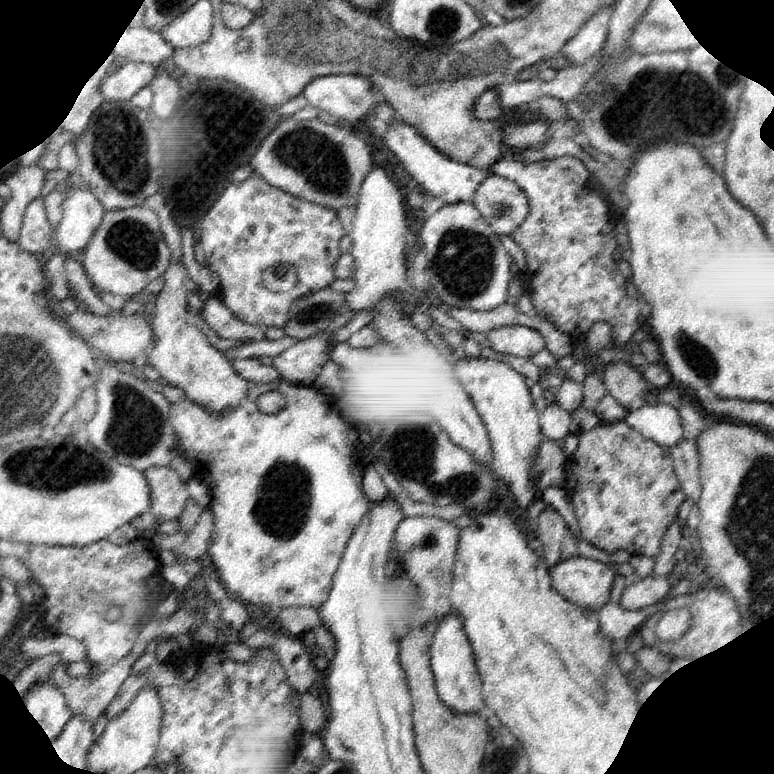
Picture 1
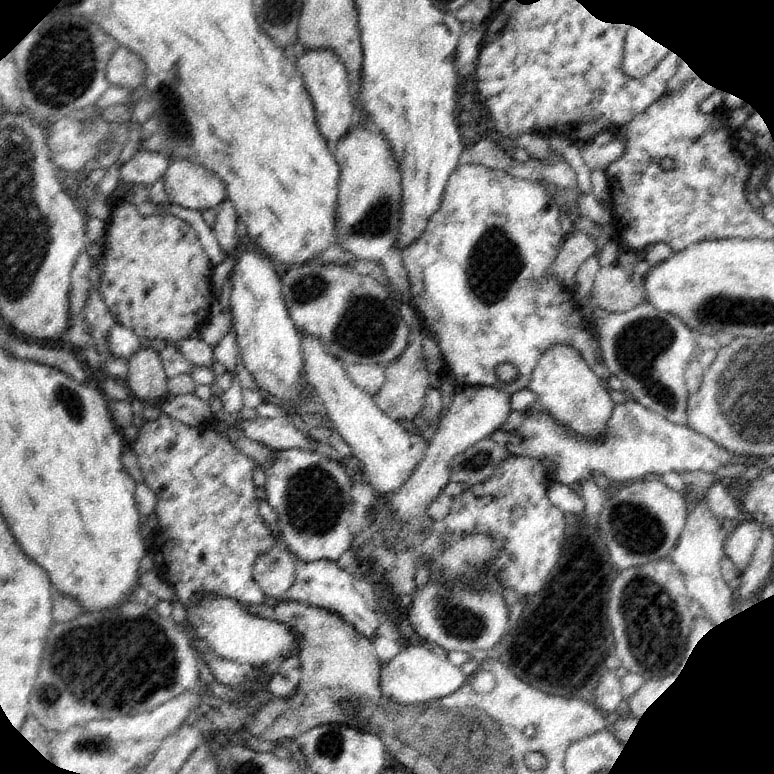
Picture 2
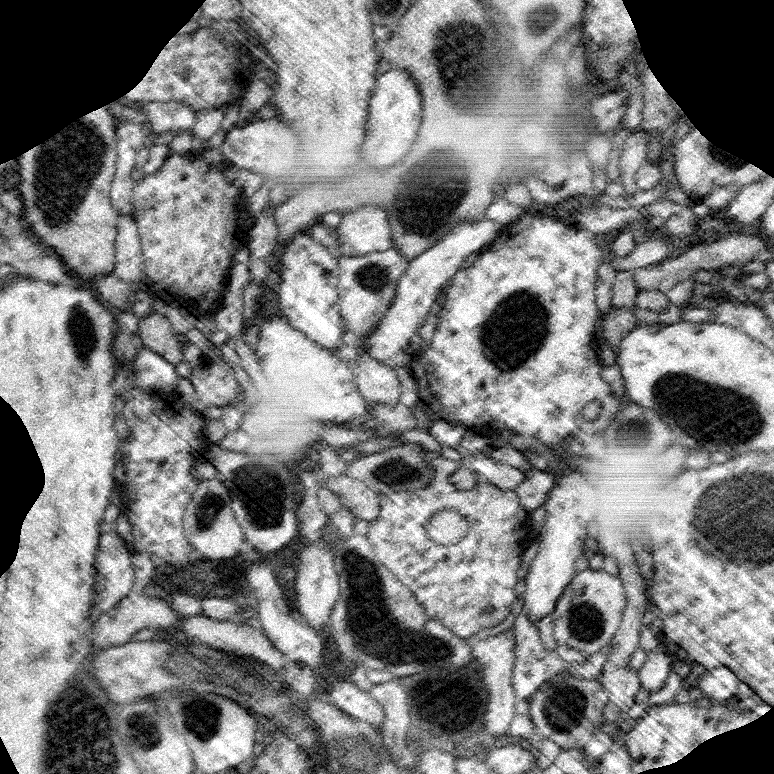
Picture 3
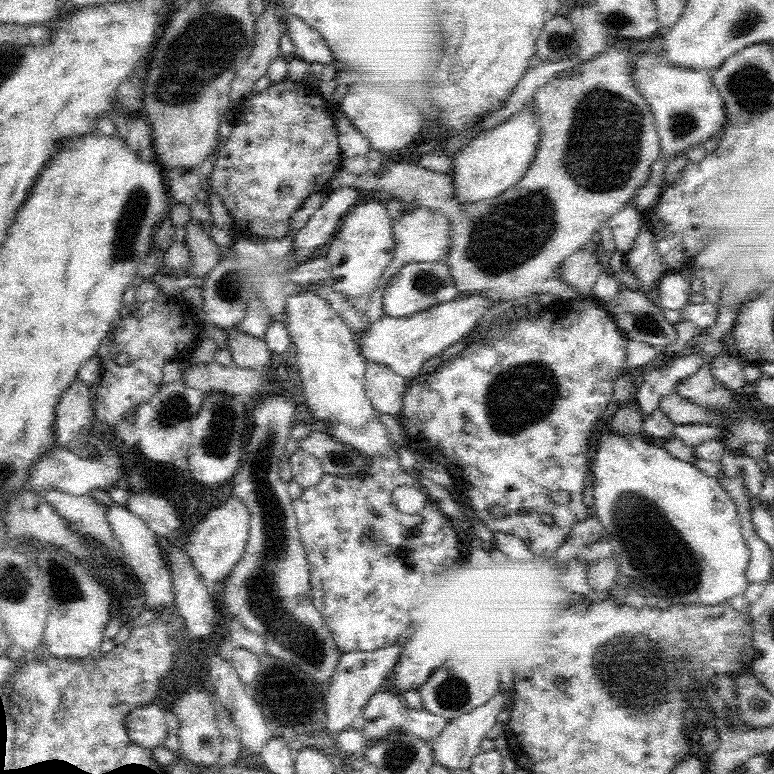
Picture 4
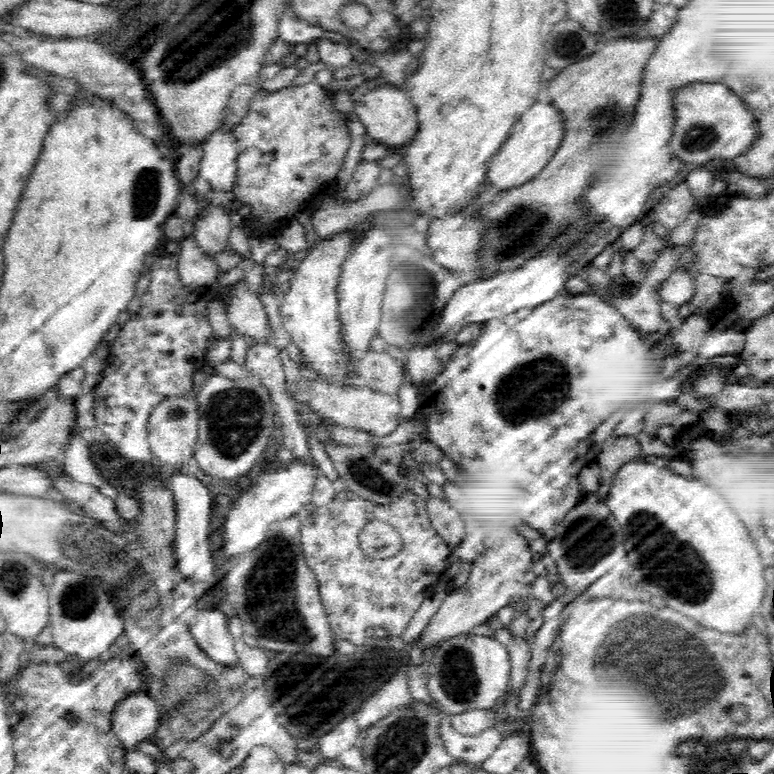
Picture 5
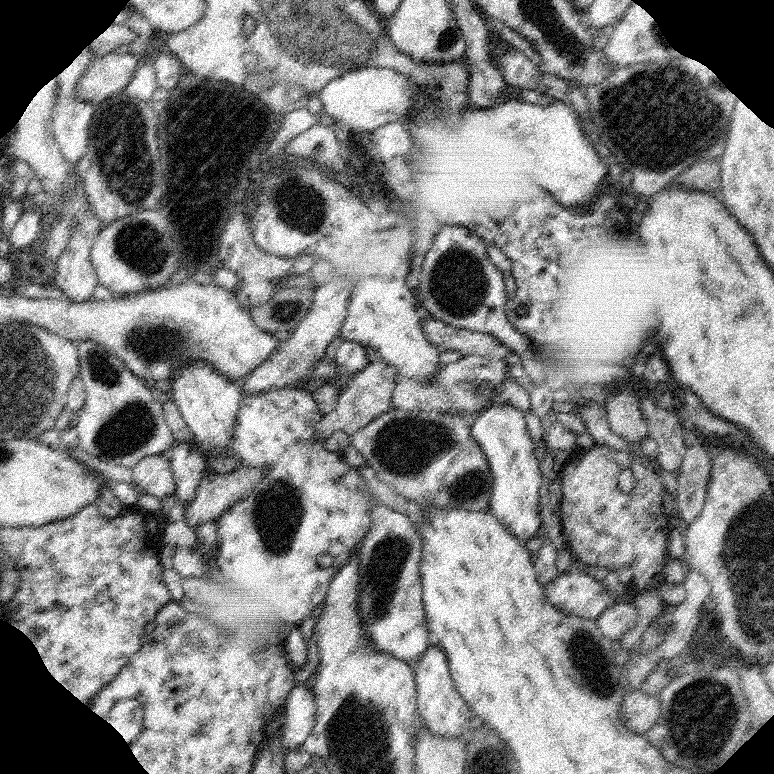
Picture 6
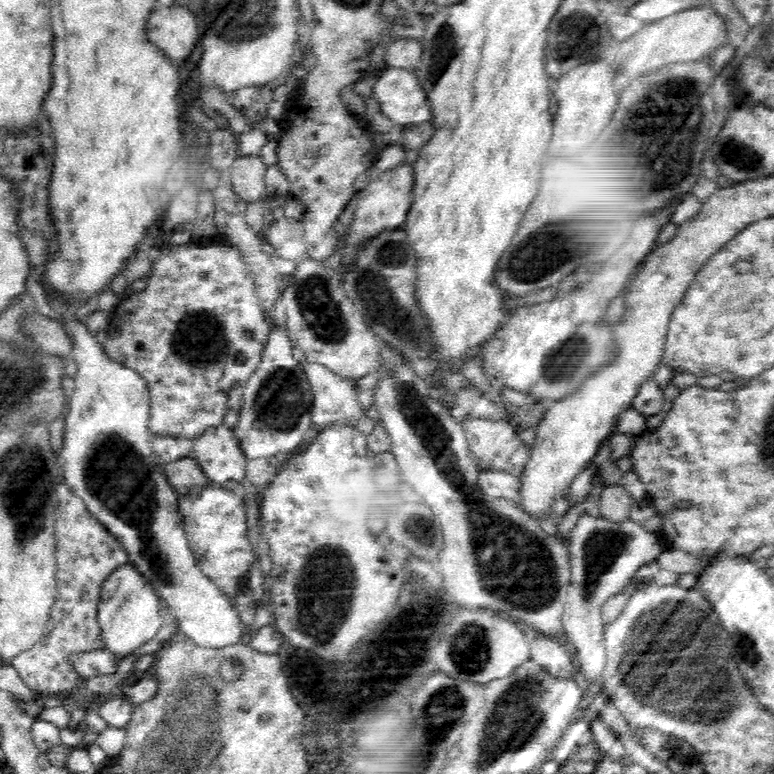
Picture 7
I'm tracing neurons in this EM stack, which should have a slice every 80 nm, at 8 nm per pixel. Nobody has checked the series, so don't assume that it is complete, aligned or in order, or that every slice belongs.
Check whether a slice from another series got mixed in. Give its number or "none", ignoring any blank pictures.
none

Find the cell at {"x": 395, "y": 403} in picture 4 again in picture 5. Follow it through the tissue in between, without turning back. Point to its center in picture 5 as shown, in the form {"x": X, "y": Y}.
{"x": 379, "y": 370}

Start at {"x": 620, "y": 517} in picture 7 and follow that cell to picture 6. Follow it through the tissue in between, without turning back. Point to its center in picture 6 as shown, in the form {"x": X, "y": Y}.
{"x": 153, "y": 476}

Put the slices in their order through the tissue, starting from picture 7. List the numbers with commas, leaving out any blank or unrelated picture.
7, 6, 2, 1, 5, 3, 4

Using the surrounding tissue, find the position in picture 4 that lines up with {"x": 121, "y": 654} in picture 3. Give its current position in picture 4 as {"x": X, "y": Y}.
{"x": 29, "y": 503}

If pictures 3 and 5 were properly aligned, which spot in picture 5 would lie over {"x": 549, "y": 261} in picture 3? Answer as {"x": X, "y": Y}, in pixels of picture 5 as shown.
{"x": 588, "y": 349}

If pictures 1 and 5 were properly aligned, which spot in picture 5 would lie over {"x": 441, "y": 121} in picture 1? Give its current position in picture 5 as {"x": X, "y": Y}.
{"x": 159, "y": 534}

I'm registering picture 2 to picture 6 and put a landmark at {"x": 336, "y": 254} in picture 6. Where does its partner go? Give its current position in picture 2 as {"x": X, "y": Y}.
{"x": 439, "y": 519}

